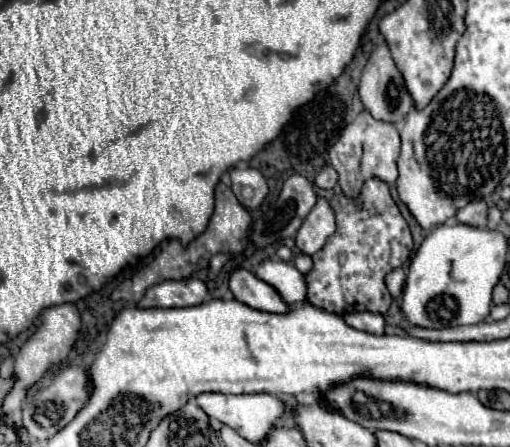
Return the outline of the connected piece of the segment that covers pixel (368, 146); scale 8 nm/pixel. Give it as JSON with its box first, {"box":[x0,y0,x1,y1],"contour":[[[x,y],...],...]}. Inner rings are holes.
{"box":[330,111,400,197],"contour":[[[368,111],[360,113],[354,123],[350,123],[344,131],[340,141],[330,149],[330,163],[338,171],[338,183],[346,197],[360,197],[360,189],[364,181],[376,177],[384,183],[394,183],[398,177],[396,171],[396,159],[400,153],[400,137],[396,127],[390,127],[390,123],[378,123]]]}

